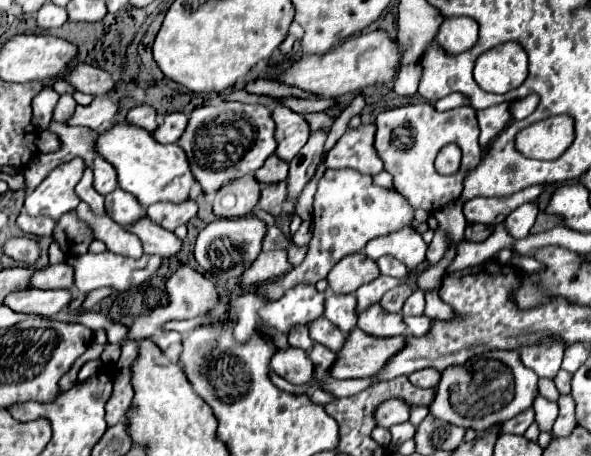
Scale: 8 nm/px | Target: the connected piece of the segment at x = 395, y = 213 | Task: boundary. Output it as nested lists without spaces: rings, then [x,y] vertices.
[[[343,168],[343,170],[327,170],[325,176],[319,180],[319,190],[315,194],[313,204],[313,238],[307,248],[307,256],[299,268],[293,268],[285,276],[265,282],[261,292],[267,298],[281,298],[285,290],[291,286],[309,282],[315,284],[317,280],[327,278],[329,270],[347,254],[355,254],[365,248],[365,244],[377,236],[391,234],[413,220],[413,208],[409,202],[395,190],[387,190],[375,186],[371,176],[359,174],[357,170]]]

